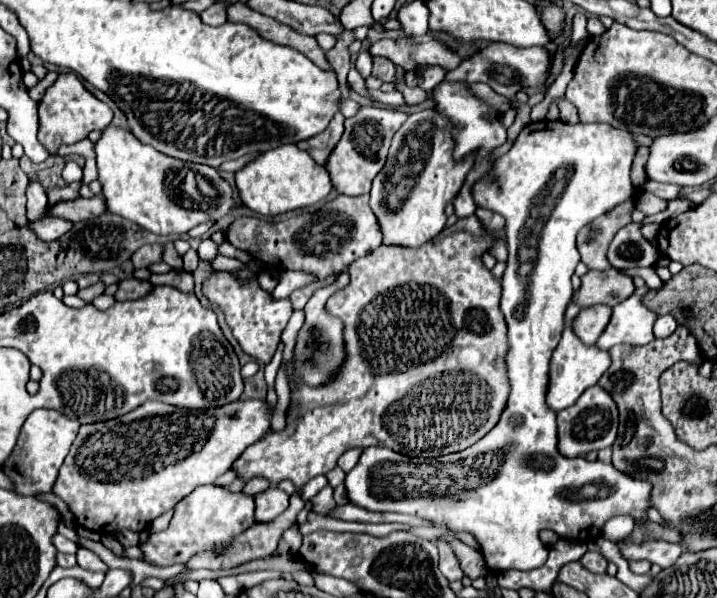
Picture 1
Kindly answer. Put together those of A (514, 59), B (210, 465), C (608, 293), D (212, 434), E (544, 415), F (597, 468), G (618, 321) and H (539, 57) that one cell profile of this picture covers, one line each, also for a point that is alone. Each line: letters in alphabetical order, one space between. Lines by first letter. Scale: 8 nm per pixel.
A H
B D
C
E F
G

